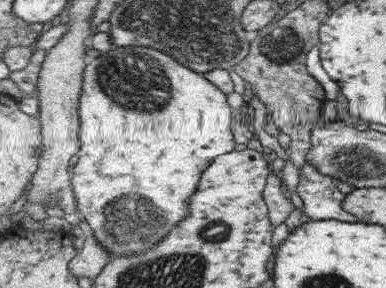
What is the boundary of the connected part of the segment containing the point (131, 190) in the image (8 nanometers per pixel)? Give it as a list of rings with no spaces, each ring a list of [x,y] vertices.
[[[116,46],[109,52],[101,52],[97,58],[89,60],[86,66],[79,113],[82,149],[75,162],[72,178],[72,185],[75,187],[75,196],[79,204],[78,214],[90,226],[94,232],[93,235],[97,236],[99,242],[111,252],[112,258],[131,256],[131,254],[139,255],[141,252],[149,250],[157,242],[161,242],[169,234],[171,228],[175,228],[181,220],[185,220],[191,214],[189,200],[197,192],[203,172],[218,157],[235,151],[235,138],[233,138],[233,130],[231,130],[233,109],[227,102],[225,92],[211,83],[204,74],[191,70],[189,66],[175,60],[173,56],[165,54],[161,50],[149,48],[149,46]]]

